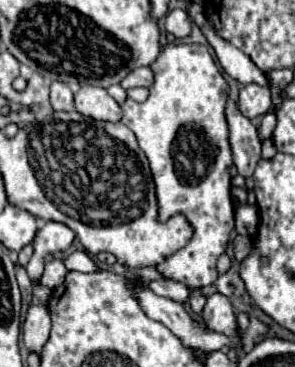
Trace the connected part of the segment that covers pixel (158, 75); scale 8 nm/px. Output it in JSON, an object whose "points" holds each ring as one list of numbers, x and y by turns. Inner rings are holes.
{"points":[[167,44,149,68,155,76,149,98,145,102,127,98,121,104,121,122,135,132,141,150,149,158,157,186,161,220,181,212,195,230,189,244,161,262,157,270,165,278,177,280,185,286,203,288,217,280,217,258,227,250,229,234,235,228,229,176,233,158,225,120,229,84,221,76,215,60,203,44],[197,134,205,136,205,140,197,138],[205,144,209,144,213,152,207,168]]}

